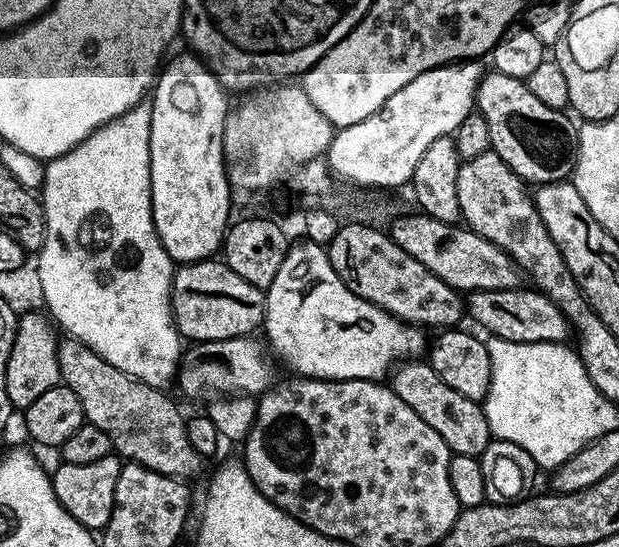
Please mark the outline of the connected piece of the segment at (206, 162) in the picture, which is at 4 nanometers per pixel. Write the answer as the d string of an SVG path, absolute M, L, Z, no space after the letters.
M186 52L171 58L160 67L149 102L151 204L163 248L174 263L188 264L212 259L213 253L222 249L225 231L231 225L231 187L223 156L223 128L231 101L198 55Z

